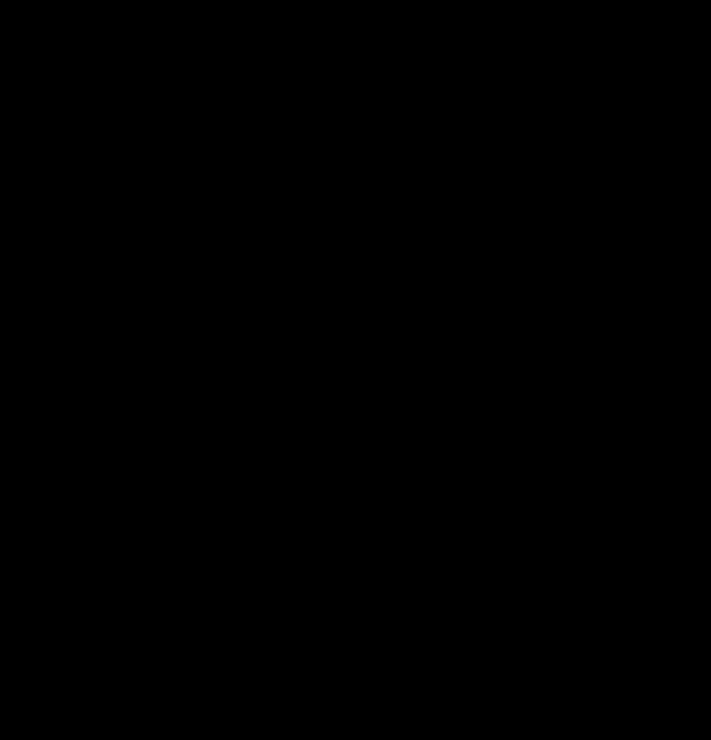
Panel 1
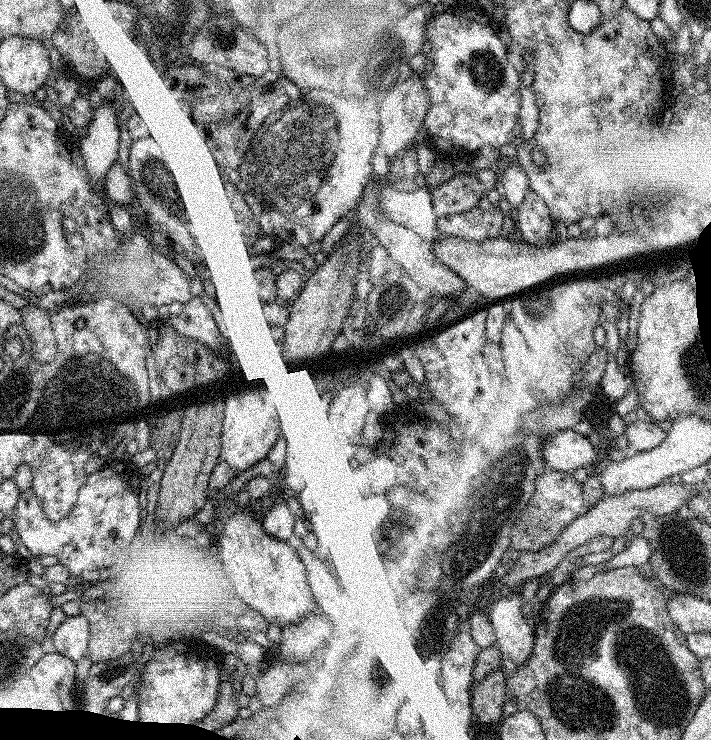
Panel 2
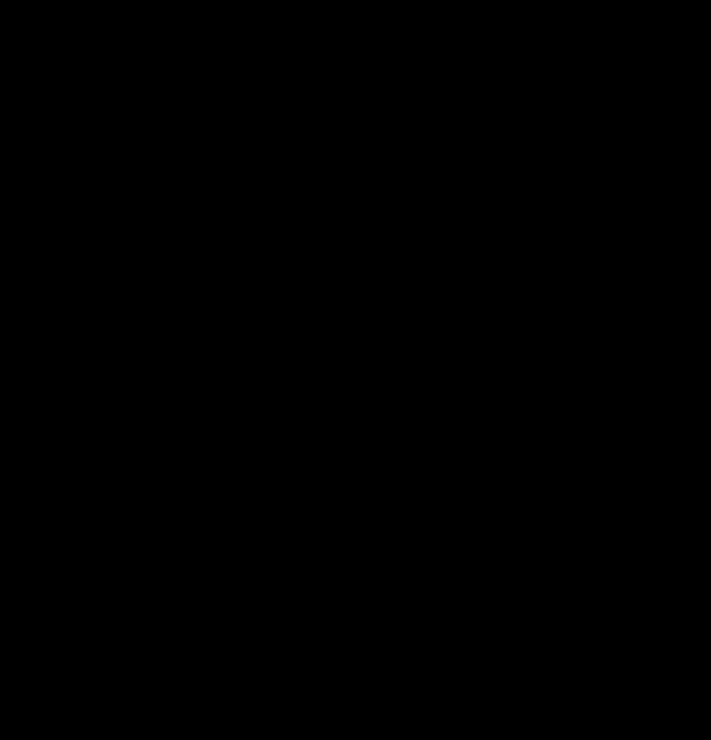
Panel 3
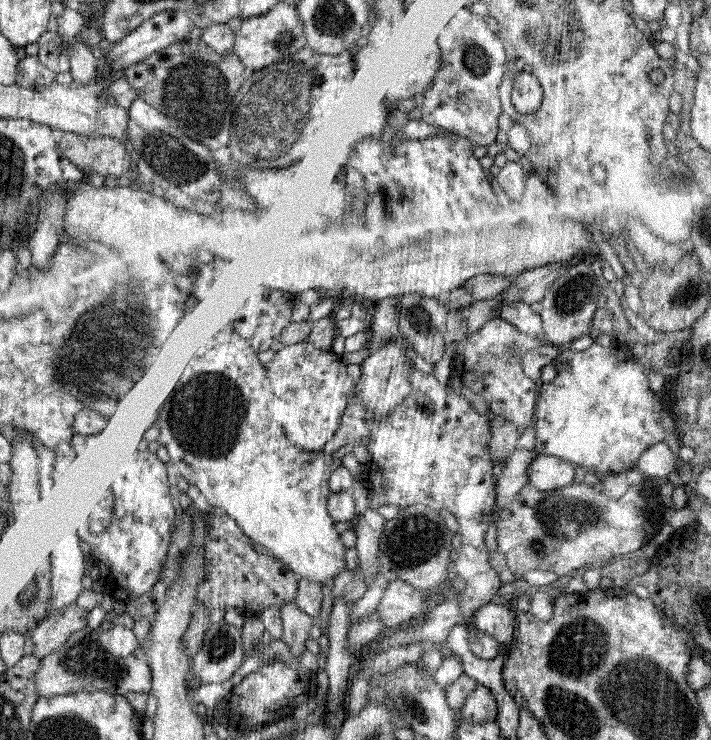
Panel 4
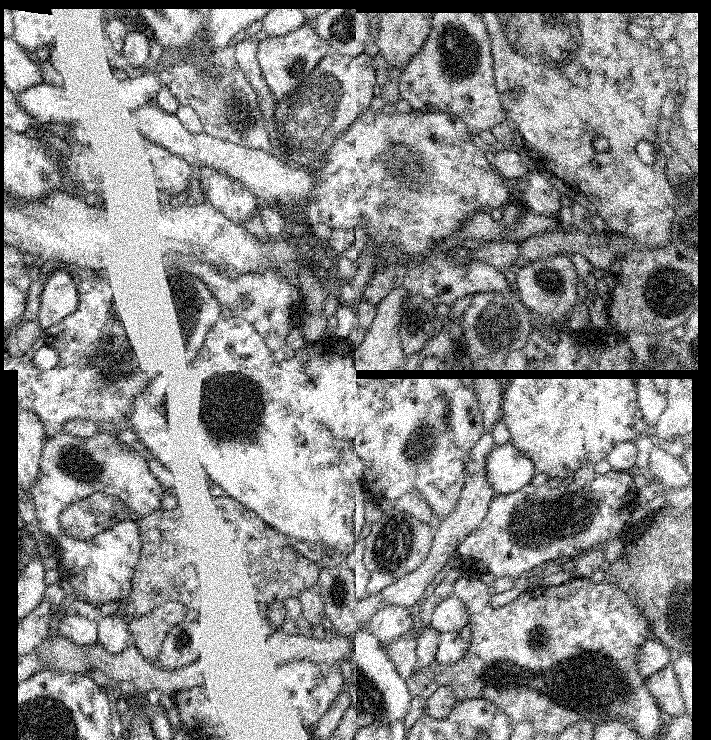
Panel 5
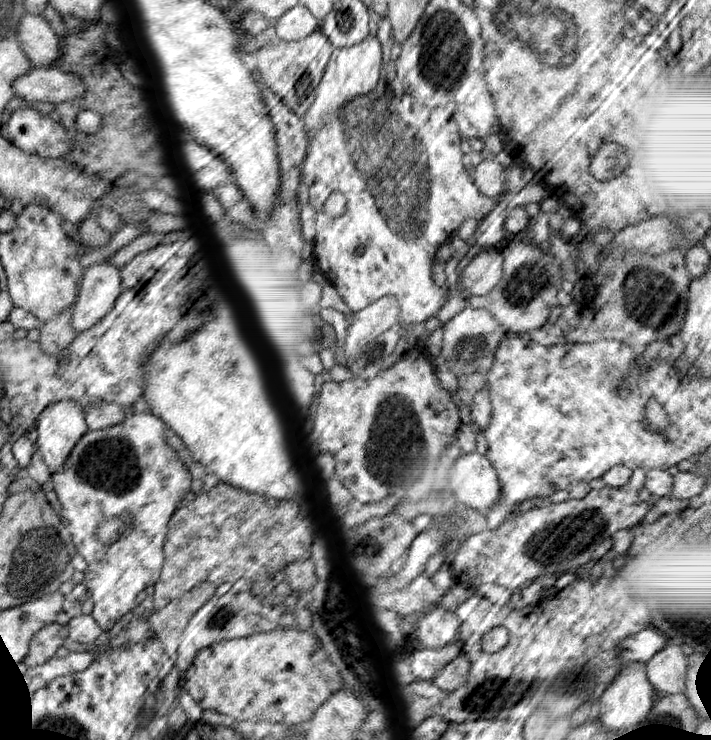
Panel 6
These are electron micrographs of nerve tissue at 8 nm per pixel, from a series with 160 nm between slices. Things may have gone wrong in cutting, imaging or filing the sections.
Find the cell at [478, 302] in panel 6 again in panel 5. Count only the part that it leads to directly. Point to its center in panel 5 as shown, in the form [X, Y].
[549, 290]

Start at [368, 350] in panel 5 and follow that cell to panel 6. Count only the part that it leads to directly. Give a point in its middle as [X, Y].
[386, 313]

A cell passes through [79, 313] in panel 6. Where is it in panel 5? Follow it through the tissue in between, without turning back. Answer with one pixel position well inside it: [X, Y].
[60, 300]

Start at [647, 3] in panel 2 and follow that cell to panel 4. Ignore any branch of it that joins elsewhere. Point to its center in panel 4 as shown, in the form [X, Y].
[649, 4]

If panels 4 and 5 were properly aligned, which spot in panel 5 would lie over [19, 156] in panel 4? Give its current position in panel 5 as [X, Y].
[36, 178]

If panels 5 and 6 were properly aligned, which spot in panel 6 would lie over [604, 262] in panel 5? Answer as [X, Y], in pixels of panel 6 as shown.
[576, 272]

